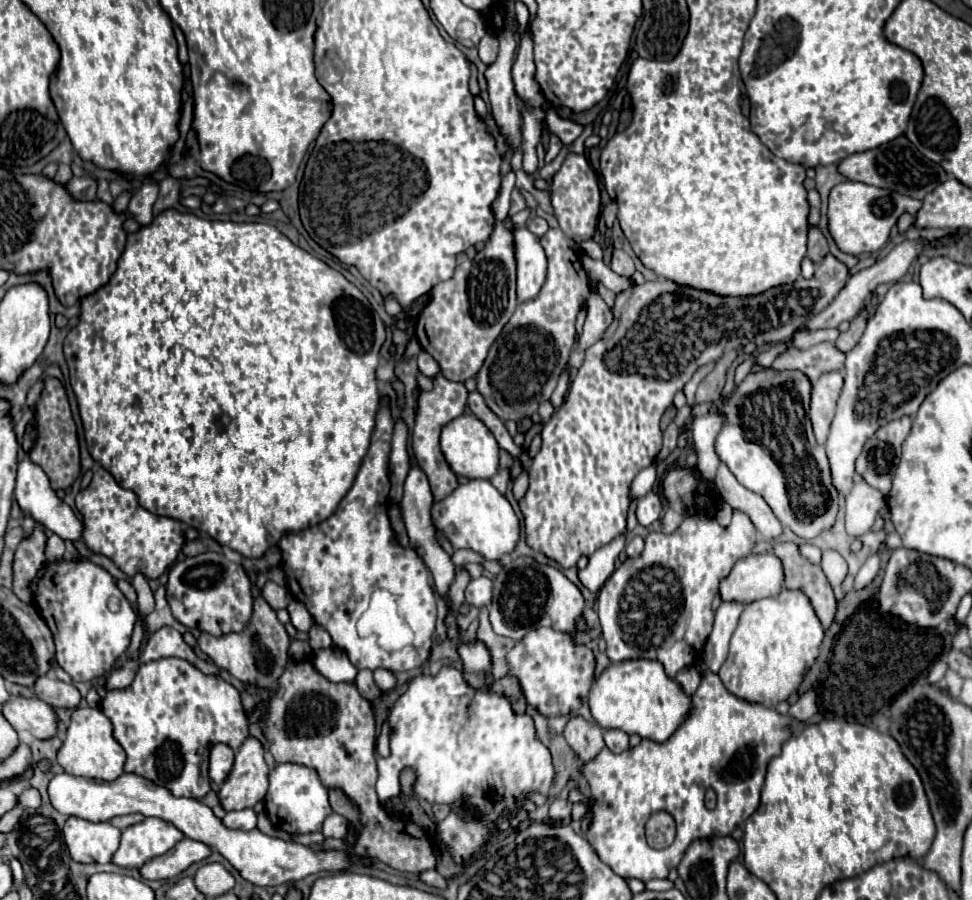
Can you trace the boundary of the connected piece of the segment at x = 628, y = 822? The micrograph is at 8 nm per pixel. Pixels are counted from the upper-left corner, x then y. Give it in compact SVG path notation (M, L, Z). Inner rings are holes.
M704 672L702 684L692 694L692 704L694 708L688 720L664 744L656 744L644 738L636 748L628 748L622 754L612 754L608 748L604 748L592 762L584 764L584 776L588 778L592 790L590 826L586 830L586 838L596 848L600 860L606 862L622 878L636 878L644 884L654 878L668 878L670 870L680 864L692 840L730 836L736 828L742 828L748 816L752 816L752 812L760 804L760 788L766 776L768 762L772 760L772 756L780 754L784 740L788 740L792 734L790 716L782 716L762 704L750 704L736 698L712 672ZM708 788L714 788L718 796L714 810L708 810L704 806L704 792ZM658 810L670 812L676 820L676 840L672 846L662 850L650 848L644 836L644 826L650 814Z

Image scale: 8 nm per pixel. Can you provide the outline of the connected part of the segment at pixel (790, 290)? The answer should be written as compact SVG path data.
M828 254L816 268L810 280L798 278L794 284L770 288L764 294L748 298L724 298L702 290L678 286L670 280L644 282L616 296L614 322L594 346L586 350L586 358L576 378L570 382L564 404L552 414L550 422L542 430L542 448L530 458L528 450L514 444L504 422L484 404L480 392L470 392L470 410L488 426L496 436L500 448L522 462L522 468L530 476L528 494L520 500L524 514L524 528L528 546L556 560L562 568L576 566L580 556L592 556L598 548L612 542L626 532L626 518L630 508L632 480L640 470L650 466L662 448L660 418L672 404L672 398L692 378L698 366L718 360L724 350L746 346L748 342L766 348L788 340L802 324L820 314L836 298L836 294L850 280L848 266L836 256Z

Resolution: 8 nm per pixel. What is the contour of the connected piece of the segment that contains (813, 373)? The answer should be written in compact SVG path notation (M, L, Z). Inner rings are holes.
M820 342L808 350L790 348L788 352L780 354L770 368L776 368L778 372L798 370L804 372L804 376L808 376L814 382L824 372L842 370L844 354L832 342Z

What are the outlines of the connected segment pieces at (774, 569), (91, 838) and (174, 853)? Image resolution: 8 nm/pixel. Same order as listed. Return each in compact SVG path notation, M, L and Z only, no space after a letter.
M750 554L734 564L732 572L720 582L718 592L722 602L736 600L738 604L750 604L776 596L782 584L782 564L774 554Z
M70 816L64 826L64 840L72 860L82 864L108 864L120 844L120 830L110 822L88 822Z
M184 838L174 848L170 848L166 854L148 860L140 868L140 874L146 880L168 880L168 878L182 874L190 864L202 862L208 856L210 856L210 848L204 842Z

